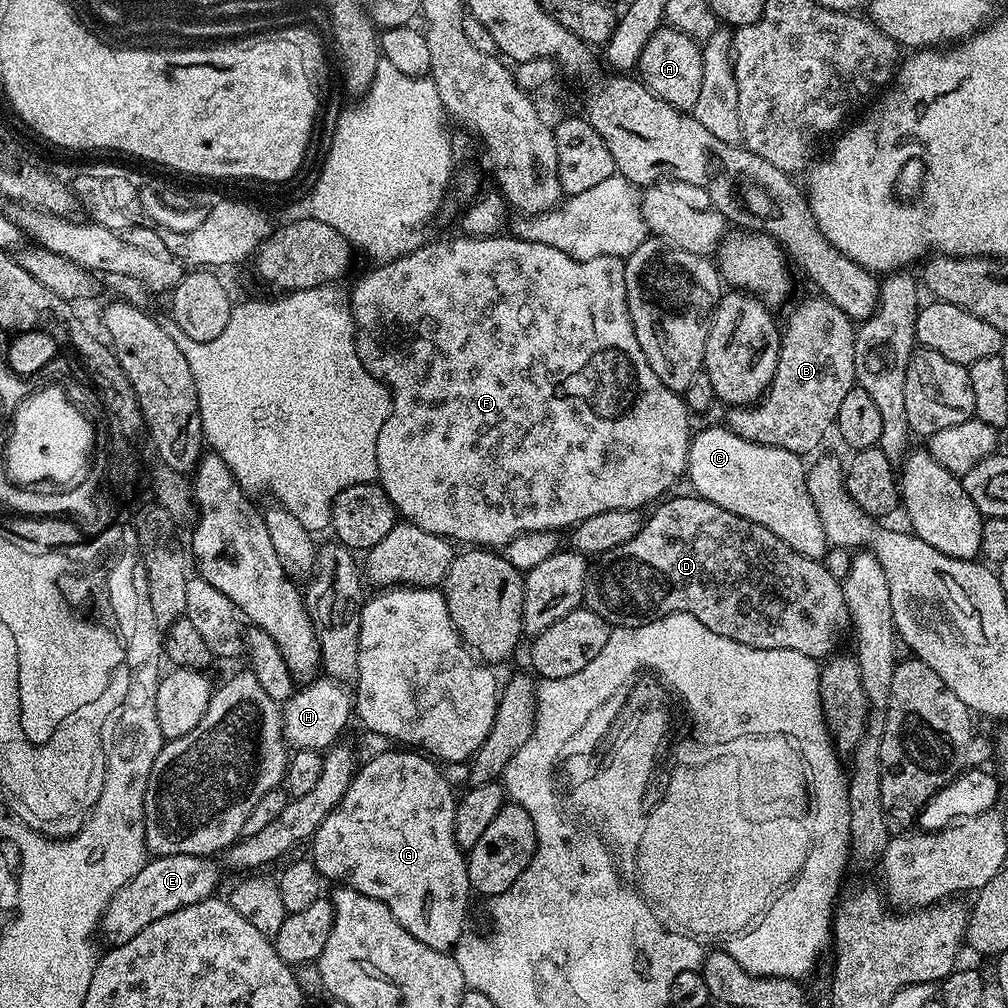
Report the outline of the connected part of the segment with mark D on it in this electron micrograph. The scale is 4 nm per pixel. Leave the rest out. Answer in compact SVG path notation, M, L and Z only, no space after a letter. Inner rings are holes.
M695 494L687 495L657 503L641 532L634 534L630 542L599 557L597 564L600 565L588 573L583 607L598 613L610 625L626 628L637 628L648 620L685 612L698 618L702 626L714 630L714 634L734 638L734 642L742 642L742 646L754 646L758 650L798 650L798 654L823 661L823 656L835 650L840 635L850 628L841 577L830 574L827 563L806 558L786 546L786 542L782 542L778 534L770 534L766 526L730 514L730 510L722 510L722 506L714 506L714 502Z

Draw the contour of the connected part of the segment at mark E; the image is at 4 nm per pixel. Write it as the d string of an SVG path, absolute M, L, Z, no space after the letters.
M170 854L149 859L148 863L142 866L142 870L138 870L138 874L134 874L134 878L130 882L126 882L126 886L119 888L114 894L114 898L110 898L104 911L104 917L100 920L99 935L102 940L104 935L105 945L108 946L130 942L130 938L134 938L134 934L138 934L138 930L146 930L146 926L150 926L150 922L158 922L158 918L166 918L166 914L174 914L174 910L182 910L194 902L209 899L215 893L212 891L220 884L220 872L222 873L221 865L215 859L206 856Z

